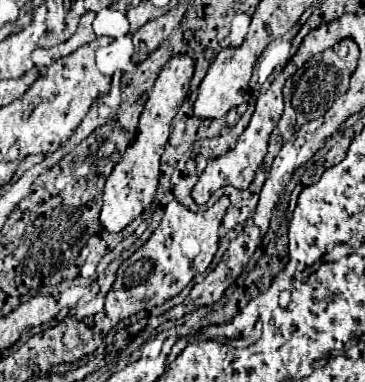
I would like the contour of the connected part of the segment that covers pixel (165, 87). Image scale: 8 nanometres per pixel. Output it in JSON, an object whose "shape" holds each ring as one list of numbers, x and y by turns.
{"shape":[[178,54,172,56,166,66,162,68,146,104,144,112,140,114,140,124,138,124,138,134,134,142,128,146,124,152,122,160,114,166,112,174,106,180,104,186,104,206,100,212,100,224,108,232,120,232,124,230,136,216,148,208,156,196,158,190,158,180,160,180,160,156,164,152,164,146,170,136,170,122,176,116,178,108,186,100,190,80,194,74,194,60,188,54]]}

